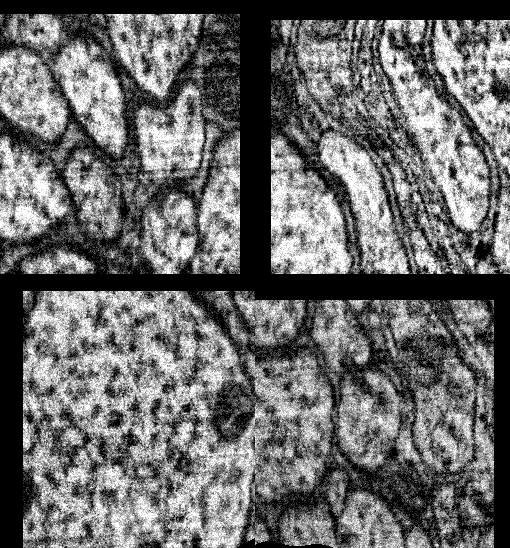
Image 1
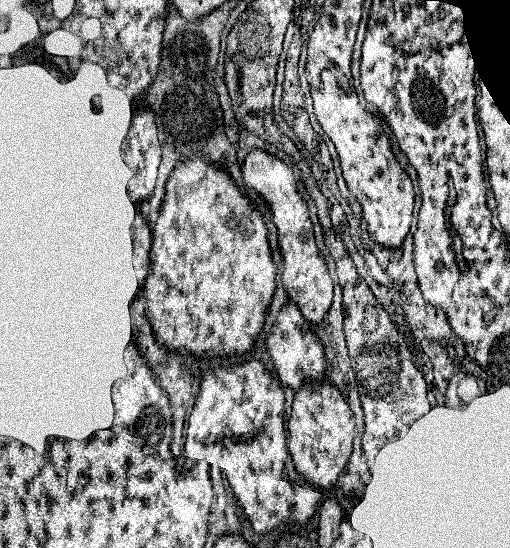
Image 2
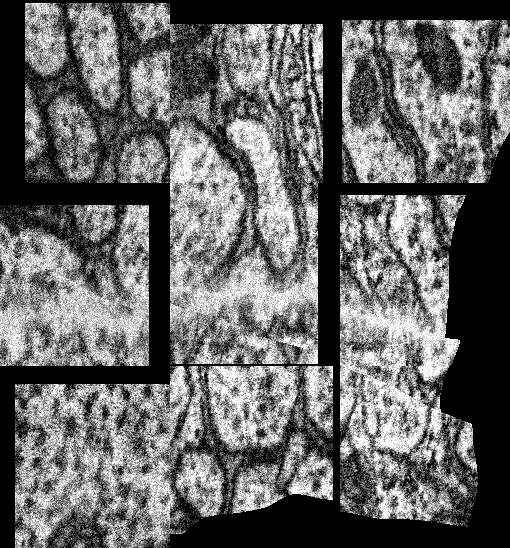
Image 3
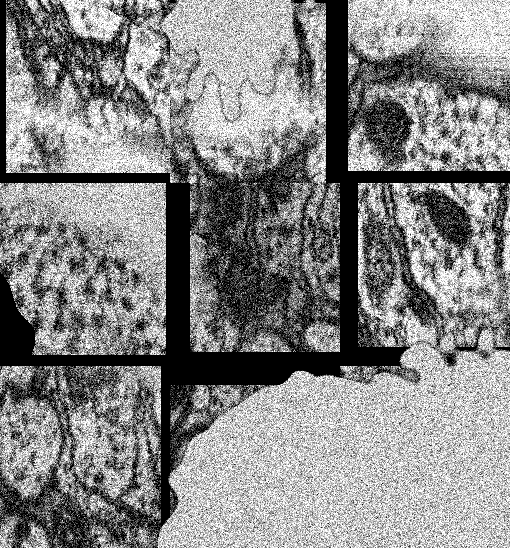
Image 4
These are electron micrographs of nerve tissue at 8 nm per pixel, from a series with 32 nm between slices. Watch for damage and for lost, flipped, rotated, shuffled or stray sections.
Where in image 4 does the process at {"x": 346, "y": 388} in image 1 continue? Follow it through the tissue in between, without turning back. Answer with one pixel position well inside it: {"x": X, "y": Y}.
{"x": 28, "y": 435}

